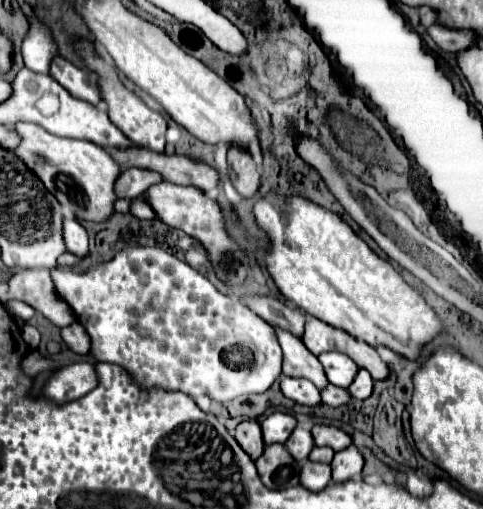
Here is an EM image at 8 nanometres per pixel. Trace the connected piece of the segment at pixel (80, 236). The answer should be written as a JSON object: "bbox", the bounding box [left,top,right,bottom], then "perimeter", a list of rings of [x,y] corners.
{"bbox":[63,220,89,258],"perimeter":[[[65,220],[63,224],[63,238],[65,238],[65,246],[71,254],[77,254],[79,258],[85,258],[89,254],[89,238],[87,238],[87,230],[75,222],[75,220]]]}

